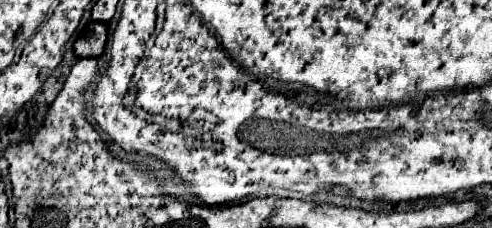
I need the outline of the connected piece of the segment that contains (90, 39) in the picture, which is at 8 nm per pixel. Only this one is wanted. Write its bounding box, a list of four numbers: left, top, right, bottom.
[74,22,108,58]

